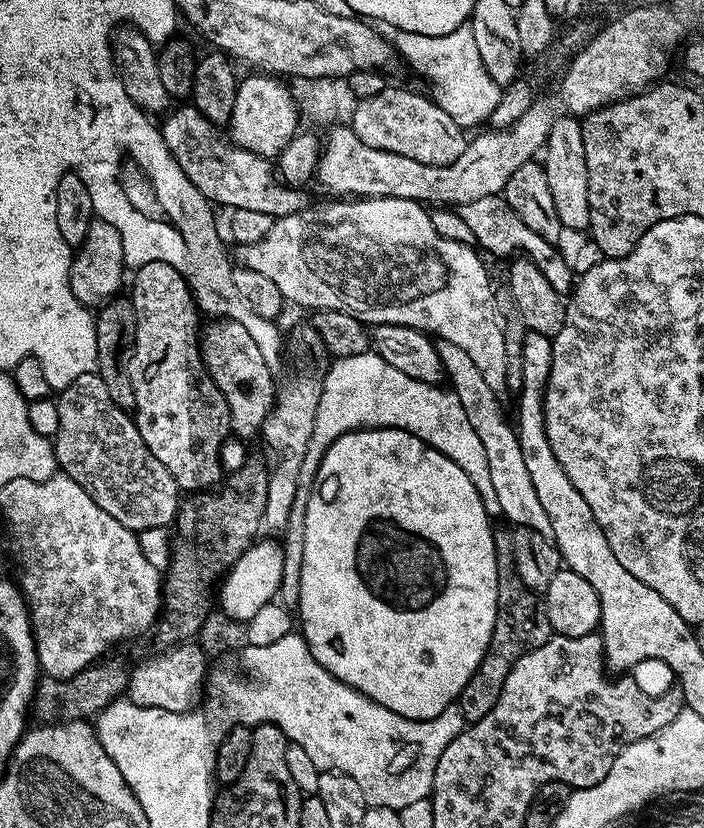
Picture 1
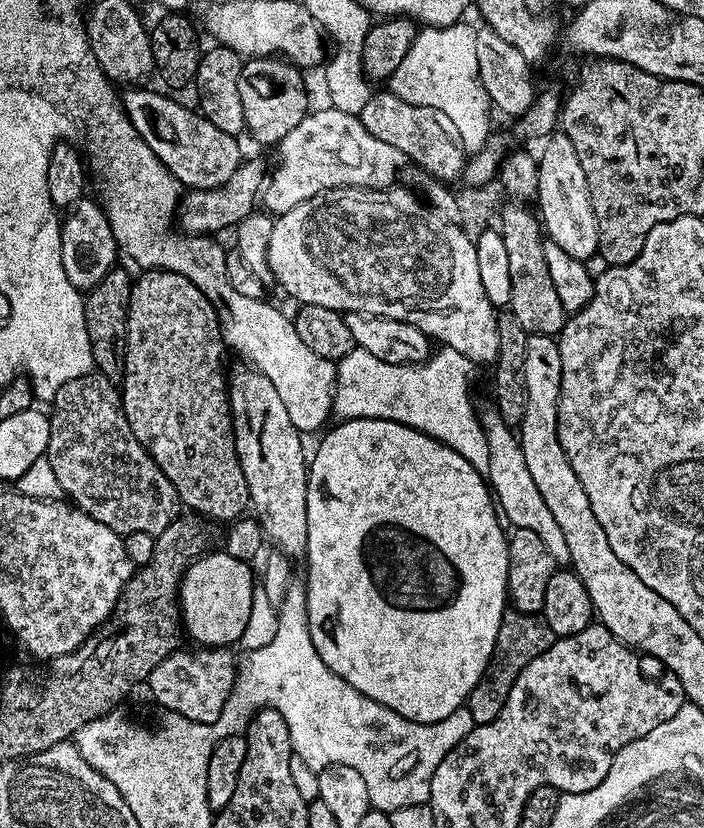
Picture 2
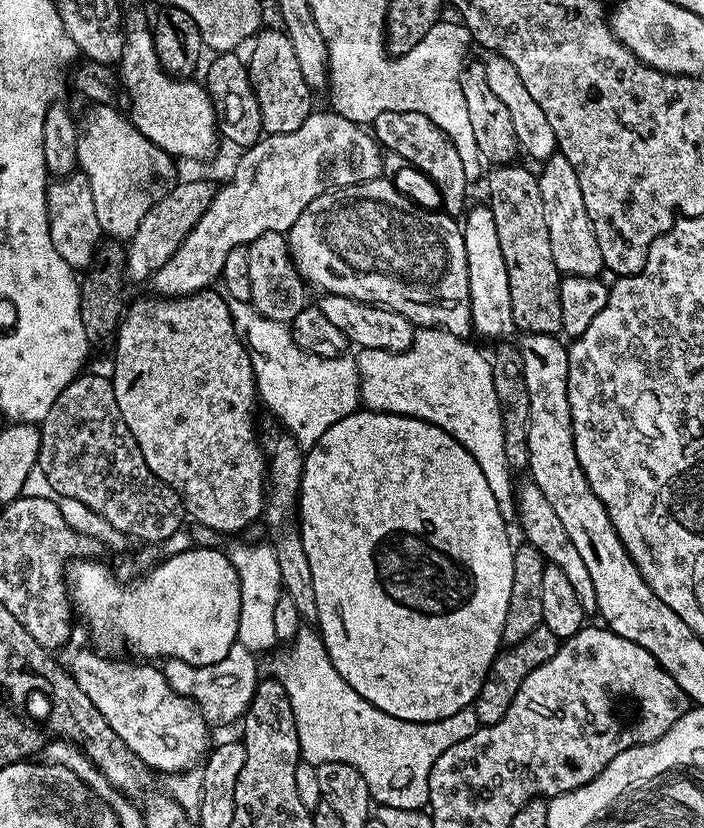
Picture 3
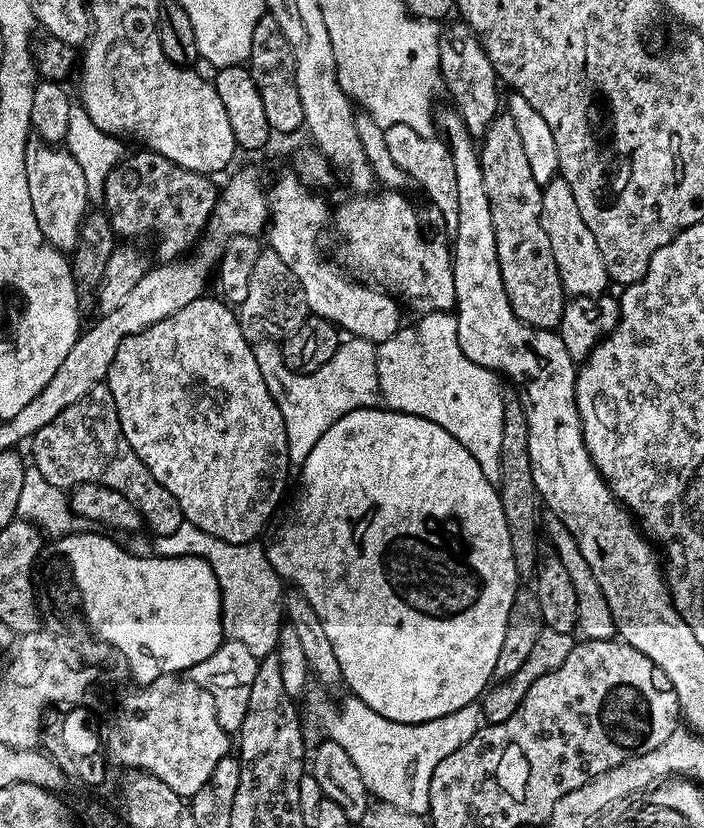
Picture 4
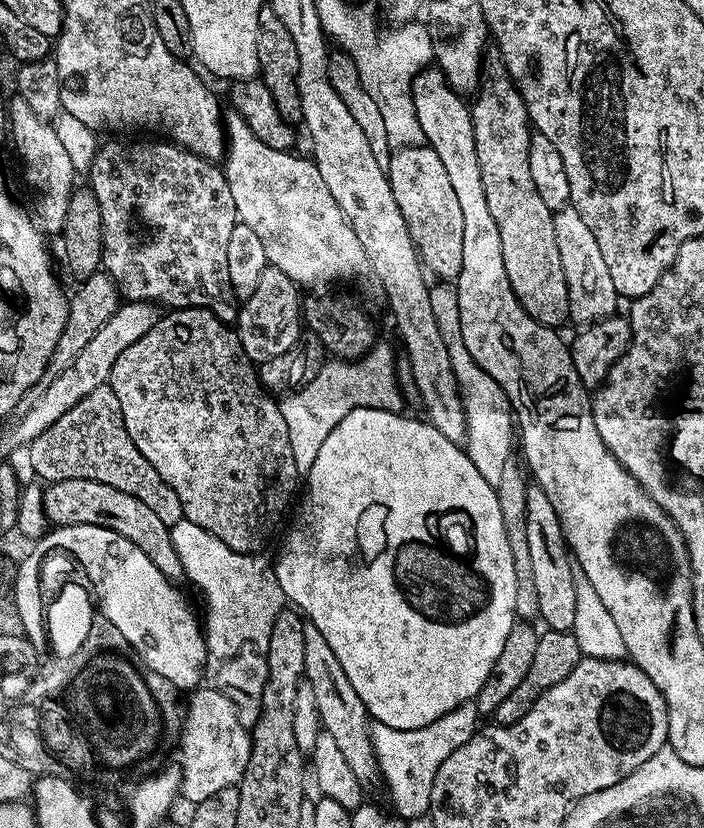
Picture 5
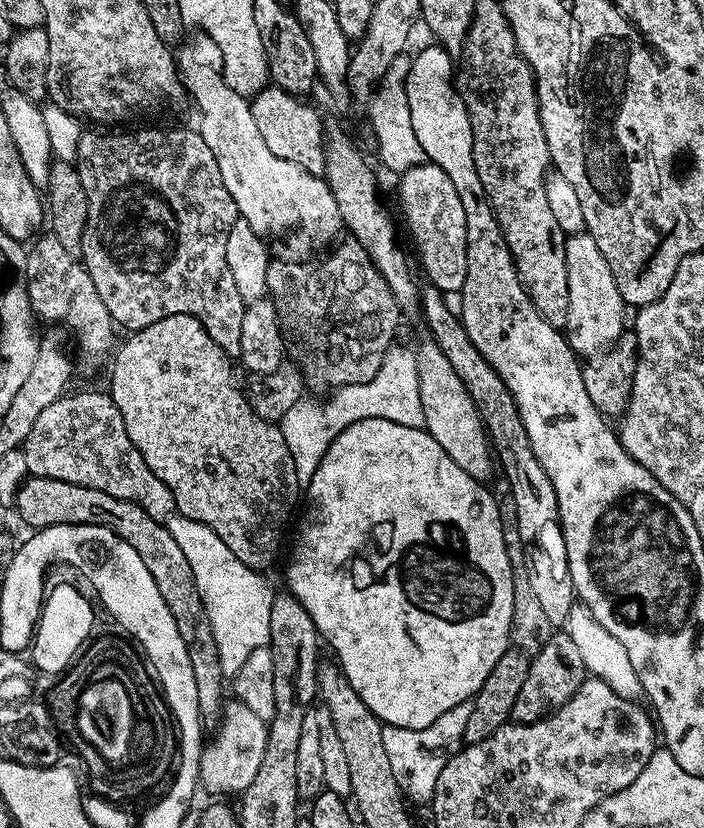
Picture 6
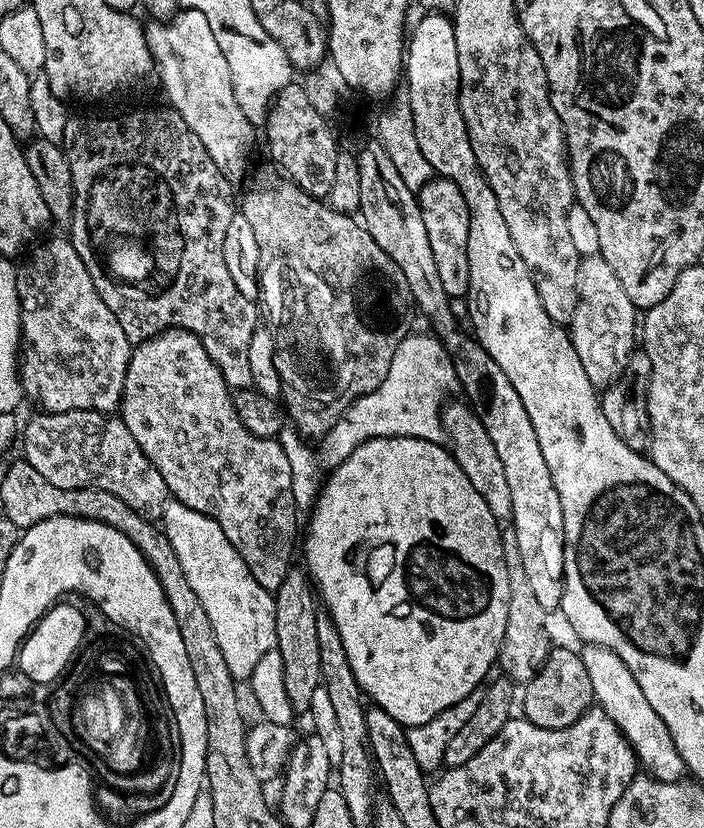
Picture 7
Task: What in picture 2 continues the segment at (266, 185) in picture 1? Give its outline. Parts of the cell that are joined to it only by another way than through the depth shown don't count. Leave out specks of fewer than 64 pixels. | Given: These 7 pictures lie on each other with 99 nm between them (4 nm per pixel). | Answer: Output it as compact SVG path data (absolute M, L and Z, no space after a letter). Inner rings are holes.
M132 86L123 93L124 113L137 130L151 152L158 157L167 170L185 189L220 188L240 168L244 154L240 140L210 122L199 111L187 108L160 92L151 92L148 86Z

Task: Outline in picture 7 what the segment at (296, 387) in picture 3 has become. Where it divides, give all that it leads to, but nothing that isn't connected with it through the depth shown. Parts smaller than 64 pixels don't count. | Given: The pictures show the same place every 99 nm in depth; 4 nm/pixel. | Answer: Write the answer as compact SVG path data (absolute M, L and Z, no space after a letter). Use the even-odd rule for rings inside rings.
M410 334L399 344L394 350L390 370L386 370L386 378L379 380L374 391L358 397L341 414L336 425L320 437L320 449L317 452L312 449L315 447L311 443L302 439L295 428L285 426L281 429L278 439L282 450L286 450L286 459L290 461L290 478L297 513L311 513L325 474L337 468L362 442L382 436L422 438L435 444L445 439L440 409L446 403L444 395L451 388L457 387L456 371L448 351L444 349L444 343L437 340L435 335L427 335Z

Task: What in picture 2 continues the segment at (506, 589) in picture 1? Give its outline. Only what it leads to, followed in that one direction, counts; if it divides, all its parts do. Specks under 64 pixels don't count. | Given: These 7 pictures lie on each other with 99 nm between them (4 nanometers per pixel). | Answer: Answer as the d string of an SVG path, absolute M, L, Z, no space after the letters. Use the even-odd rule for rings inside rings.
M515 610L505 611L502 622L498 626L498 638L494 642L494 650L490 654L490 662L482 674L482 678L470 690L466 707L470 710L470 718L474 718L476 725L489 724L502 714L502 706L506 706L506 698L522 670L538 658L558 637L550 630L550 626L545 622L543 615L530 612L518 612Z

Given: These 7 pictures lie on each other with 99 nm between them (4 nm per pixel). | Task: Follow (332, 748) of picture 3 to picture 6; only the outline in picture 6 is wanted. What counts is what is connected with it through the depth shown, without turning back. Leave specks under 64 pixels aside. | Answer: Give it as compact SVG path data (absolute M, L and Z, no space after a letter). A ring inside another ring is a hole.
M471 703L454 706L451 710L446 710L442 718L434 718L434 722L422 730L391 726L385 726L382 730L382 743L386 745L386 755L390 757L390 770L394 770L398 786L413 805L427 805L431 801L438 774L442 774L446 762L450 762L450 758L461 751L471 709Z

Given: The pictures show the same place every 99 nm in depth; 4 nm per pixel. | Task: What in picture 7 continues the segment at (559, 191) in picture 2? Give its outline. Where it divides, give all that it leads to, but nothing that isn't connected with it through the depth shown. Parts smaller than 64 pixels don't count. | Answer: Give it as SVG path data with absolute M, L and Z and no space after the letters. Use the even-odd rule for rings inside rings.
M585 256L581 259L578 270L578 310L574 310L574 318L570 325L570 335L574 350L578 350L578 358L582 358L582 370L586 370L586 378L598 390L616 383L619 376L624 375L628 359L632 357L638 344L638 309L626 298L626 290L622 290L622 282L614 275L614 270L601 256Z

